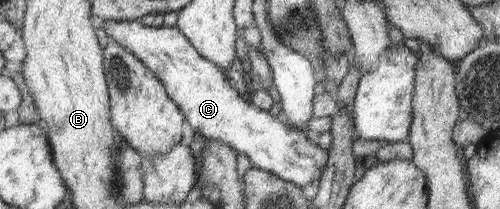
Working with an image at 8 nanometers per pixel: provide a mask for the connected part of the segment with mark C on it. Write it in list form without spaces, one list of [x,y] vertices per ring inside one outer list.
[[[100,20],[106,35],[135,55],[164,84],[168,98],[180,108],[188,123],[205,138],[227,143],[238,154],[246,154],[254,168],[305,187],[318,181],[327,166],[329,152],[308,139],[302,130],[287,126],[268,111],[253,105],[230,84],[224,71],[208,61],[177,29],[148,27],[134,21]]]

